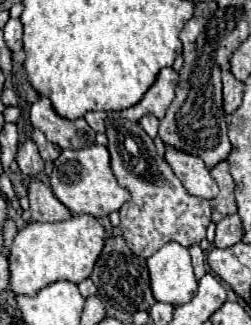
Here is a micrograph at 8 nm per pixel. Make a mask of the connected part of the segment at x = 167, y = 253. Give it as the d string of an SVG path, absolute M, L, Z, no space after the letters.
M168 242L148 258L150 286L158 302L182 306L196 294L196 278L190 254L178 242Z

